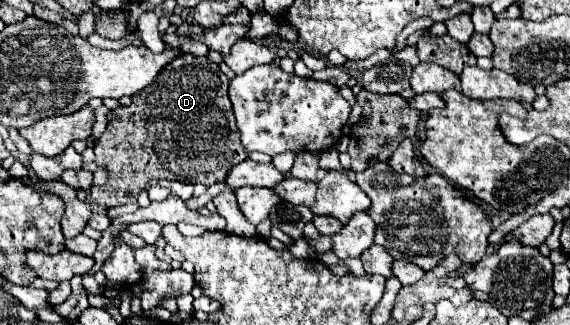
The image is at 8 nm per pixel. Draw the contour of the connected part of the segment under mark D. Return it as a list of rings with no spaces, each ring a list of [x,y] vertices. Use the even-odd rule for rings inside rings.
[[[186,53],[172,59],[154,83],[132,97],[132,105],[108,111],[108,127],[94,143],[96,163],[108,171],[108,181],[104,191],[90,191],[92,201],[102,207],[136,203],[138,193],[154,179],[204,185],[224,181],[228,171],[248,157],[236,129],[228,85],[216,63]]]

